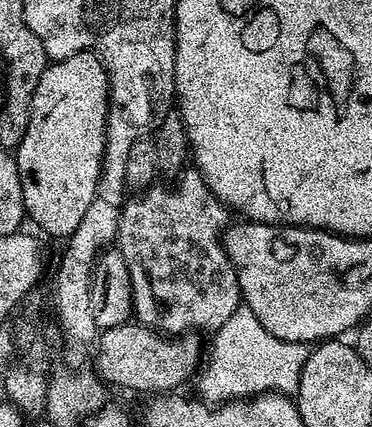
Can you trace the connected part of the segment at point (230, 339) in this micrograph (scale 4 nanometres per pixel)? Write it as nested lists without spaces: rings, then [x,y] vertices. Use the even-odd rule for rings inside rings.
[[[243,303],[211,337],[212,350],[209,353],[207,350],[206,364],[194,381],[201,393],[197,394],[208,403],[233,403],[273,391],[287,394],[295,390],[300,381],[302,367],[310,352],[303,341],[287,341],[270,335],[270,331],[258,323],[258,315]]]

